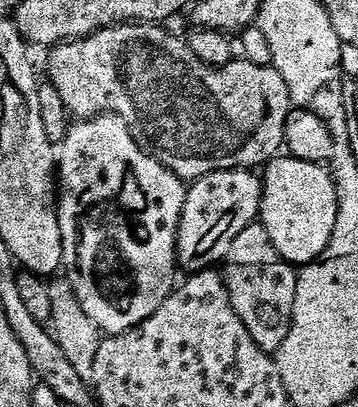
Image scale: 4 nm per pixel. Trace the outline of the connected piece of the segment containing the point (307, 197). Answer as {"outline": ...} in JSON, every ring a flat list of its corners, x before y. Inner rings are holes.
{"outline":[[289,154,264,165,259,223,267,230,267,238,271,238,274,250,287,264,304,266,318,260,323,250,327,250,327,242,331,242,337,221,338,194,330,169,323,167,320,163,309,163]]}

